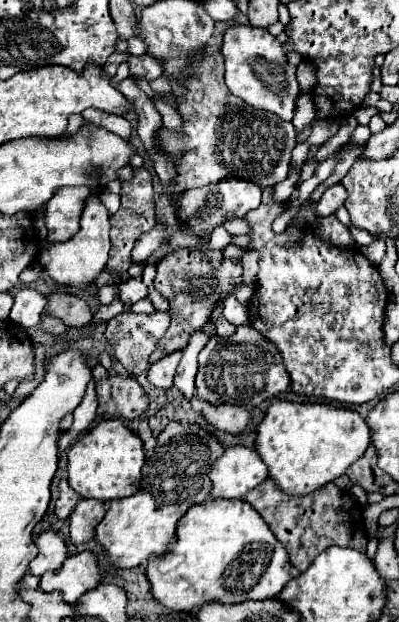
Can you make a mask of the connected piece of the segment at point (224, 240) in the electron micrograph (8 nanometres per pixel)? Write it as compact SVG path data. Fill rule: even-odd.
M216 227L210 235L210 247L216 247L216 249L224 249L228 243L230 243L230 233L222 227Z

